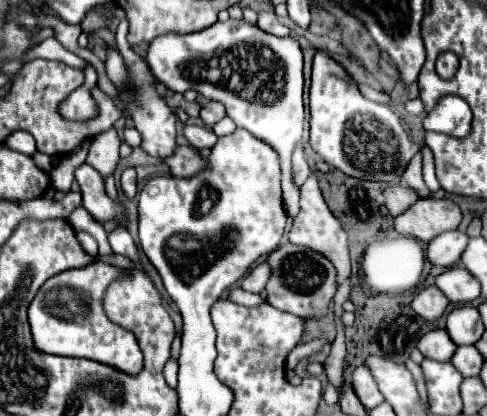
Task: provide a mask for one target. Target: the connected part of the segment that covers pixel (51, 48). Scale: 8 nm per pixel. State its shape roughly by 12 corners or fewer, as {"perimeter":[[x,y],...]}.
{"perimeter":[[46,39],[24,55],[24,61],[42,57],[84,69],[88,61],[70,53],[58,39]]}

